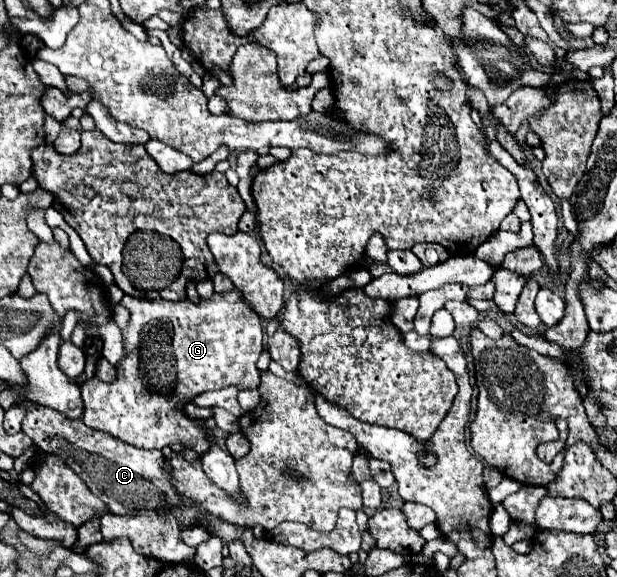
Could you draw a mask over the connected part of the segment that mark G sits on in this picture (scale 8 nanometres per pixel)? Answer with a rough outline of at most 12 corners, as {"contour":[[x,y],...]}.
{"contour":[[238,289],[124,295],[118,379],[82,421],[140,449],[210,443],[182,405],[256,389],[262,325]]}

